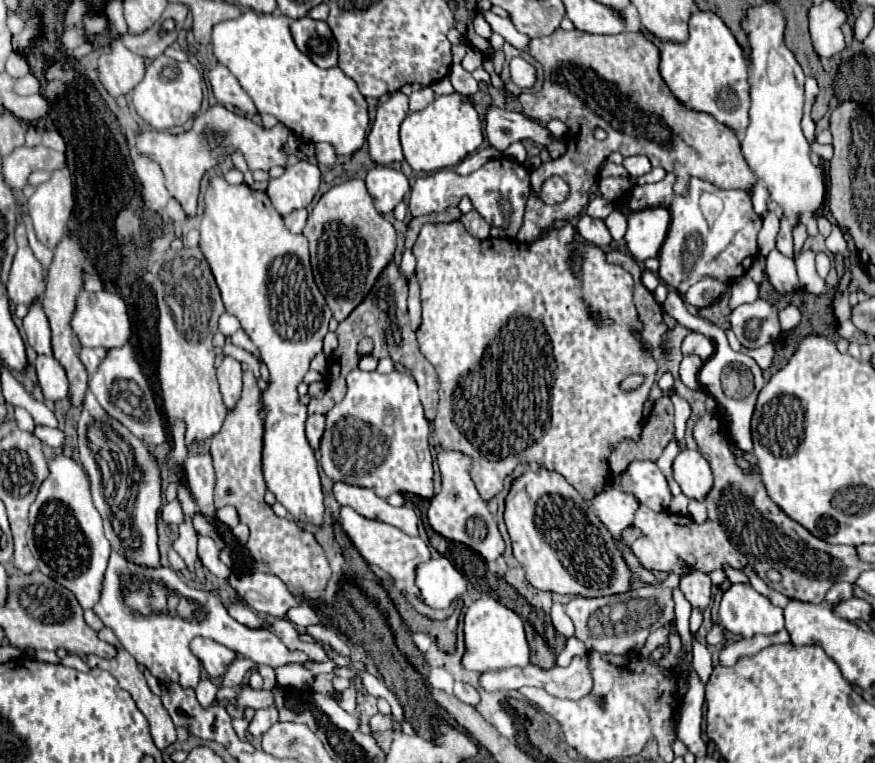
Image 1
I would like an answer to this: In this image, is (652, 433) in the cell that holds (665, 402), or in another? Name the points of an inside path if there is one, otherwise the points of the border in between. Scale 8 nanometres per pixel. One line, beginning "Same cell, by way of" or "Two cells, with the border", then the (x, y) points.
Same cell, by way of (660, 418)

